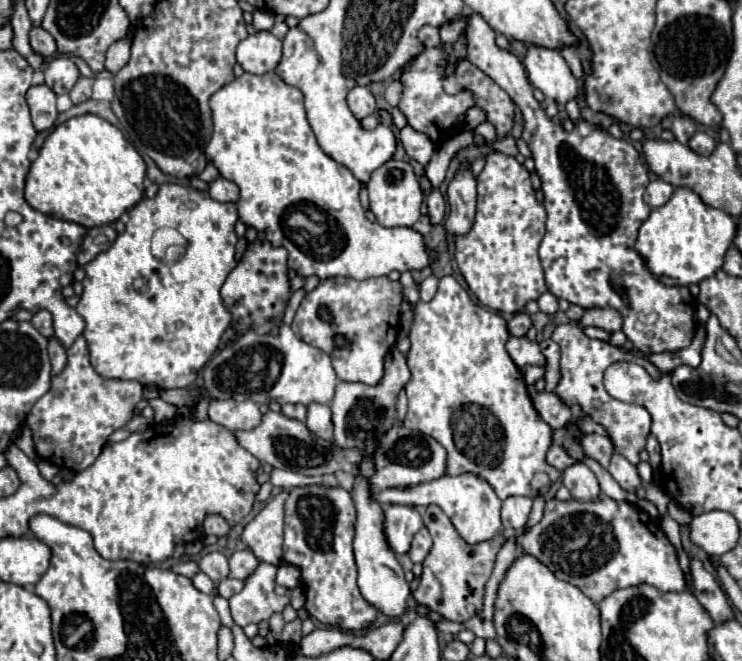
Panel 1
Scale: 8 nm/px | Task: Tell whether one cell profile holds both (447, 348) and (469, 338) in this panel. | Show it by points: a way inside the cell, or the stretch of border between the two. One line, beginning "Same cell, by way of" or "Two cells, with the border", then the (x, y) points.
Same cell, by way of (458, 347)

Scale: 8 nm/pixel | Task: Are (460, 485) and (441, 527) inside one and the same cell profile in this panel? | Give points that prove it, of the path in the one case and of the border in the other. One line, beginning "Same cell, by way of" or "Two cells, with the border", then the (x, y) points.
Two cells, with the border (424, 508), (428, 505), (438, 505), (450, 518), (456, 531), (468, 545), (474, 546), (478, 543), (490, 541), (496, 535), (501, 534)

